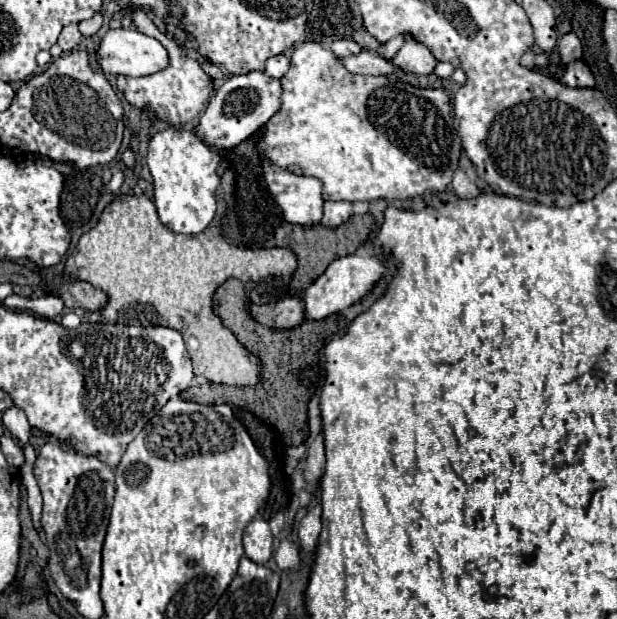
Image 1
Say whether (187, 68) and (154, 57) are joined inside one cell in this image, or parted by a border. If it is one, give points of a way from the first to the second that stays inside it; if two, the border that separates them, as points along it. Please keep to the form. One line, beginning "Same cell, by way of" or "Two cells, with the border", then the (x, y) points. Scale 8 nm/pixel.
Two cells, with the border (118, 76), (145, 77), (146, 75), (162, 71), (162, 69), (168, 66), (168, 52), (162, 43), (155, 37), (144, 35), (144, 33), (138, 30)

